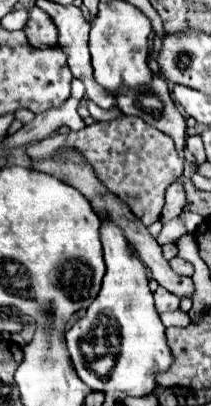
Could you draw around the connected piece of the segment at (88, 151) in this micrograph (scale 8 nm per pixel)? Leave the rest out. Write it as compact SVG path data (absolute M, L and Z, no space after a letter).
M118 116L108 122L86 126L80 132L54 134L46 140L40 140L38 144L30 144L26 152L30 158L42 160L54 158L62 148L82 152L84 160L94 168L98 180L102 180L106 188L110 188L110 192L122 198L144 226L150 226L160 218L166 188L184 170L184 160L178 156L174 140L170 140L170 136L166 136L164 132L150 128L150 124L136 116Z

